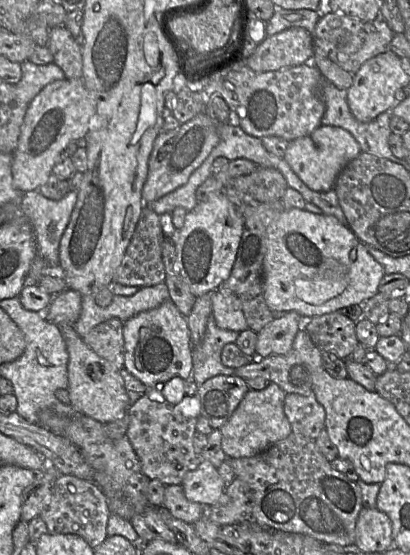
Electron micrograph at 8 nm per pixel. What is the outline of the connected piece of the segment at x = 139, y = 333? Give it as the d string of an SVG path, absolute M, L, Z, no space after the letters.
M170 299L124 322L123 337L124 368L147 388L158 388L175 377L192 379L192 341L188 321Z

